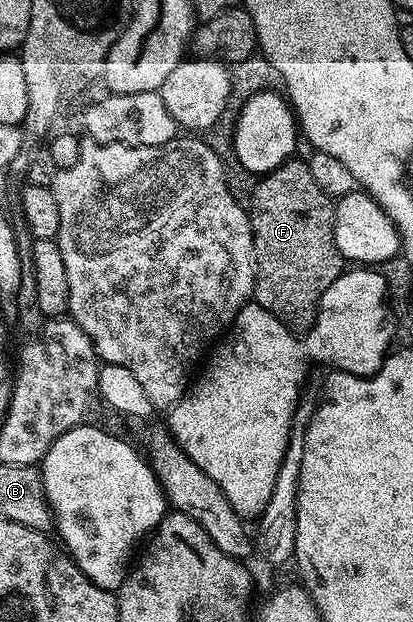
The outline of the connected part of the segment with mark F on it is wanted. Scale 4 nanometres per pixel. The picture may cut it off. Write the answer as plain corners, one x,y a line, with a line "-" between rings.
291,158
273,172
267,172
250,196
248,211
254,235
254,294
253,303
268,310
284,327
295,334
305,334
314,327
320,298
344,271
344,261
334,237
335,201
312,178
305,159

